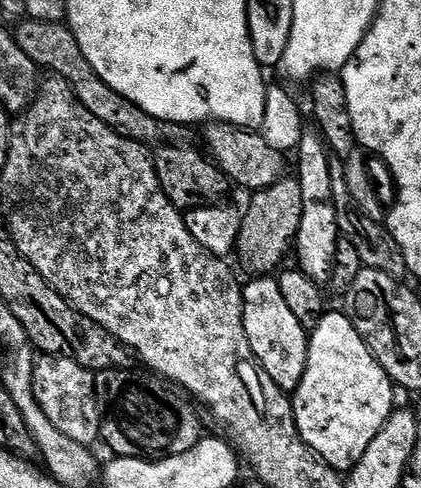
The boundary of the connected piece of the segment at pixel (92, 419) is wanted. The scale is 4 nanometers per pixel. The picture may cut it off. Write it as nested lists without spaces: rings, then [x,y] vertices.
[[[41,356],[32,367],[32,394],[38,407],[42,407],[42,415],[46,415],[46,419],[58,432],[62,432],[70,439],[74,439],[75,442],[89,447],[97,444],[94,435],[100,435],[100,410],[102,406],[100,398],[96,396],[96,373],[93,370],[74,363],[74,359]]]

